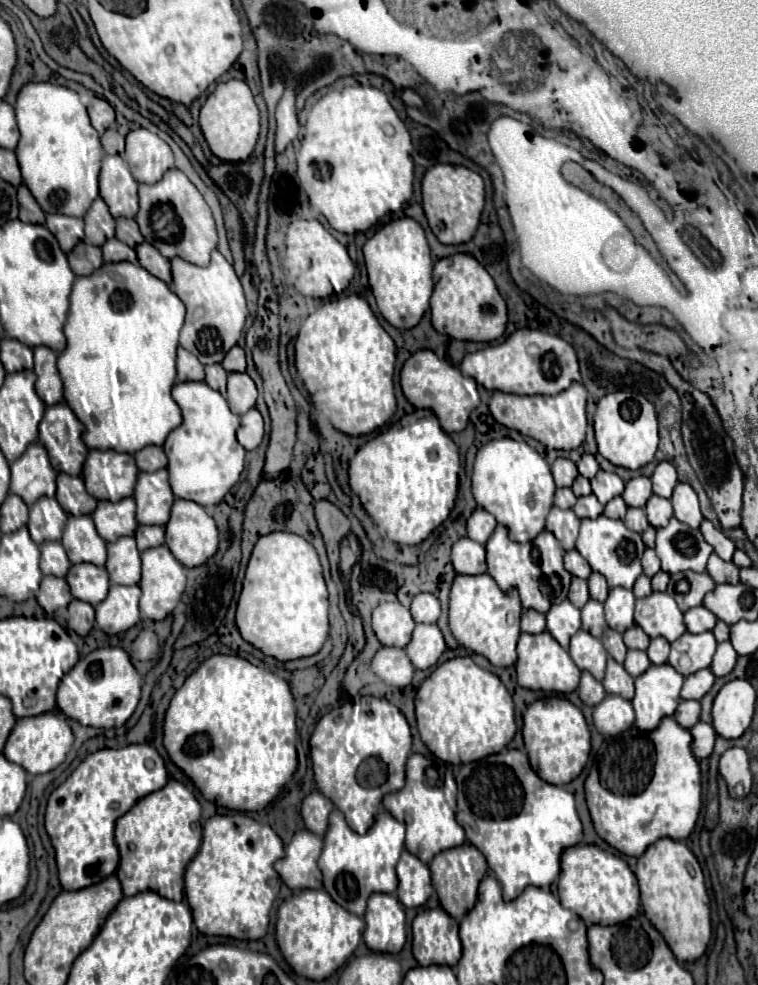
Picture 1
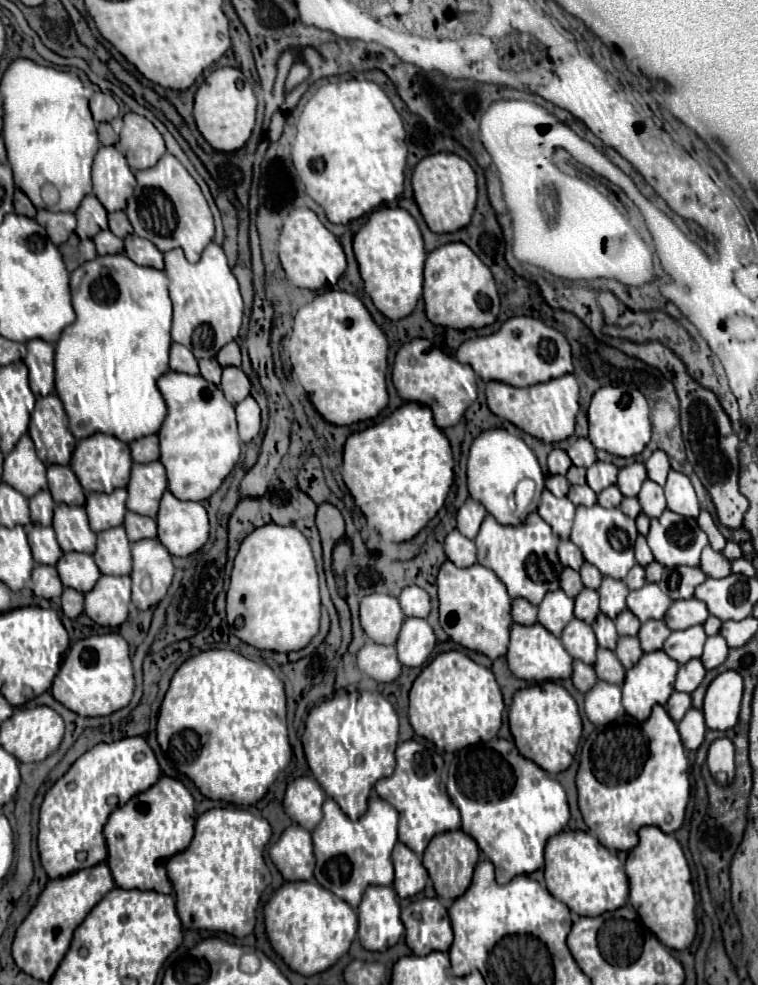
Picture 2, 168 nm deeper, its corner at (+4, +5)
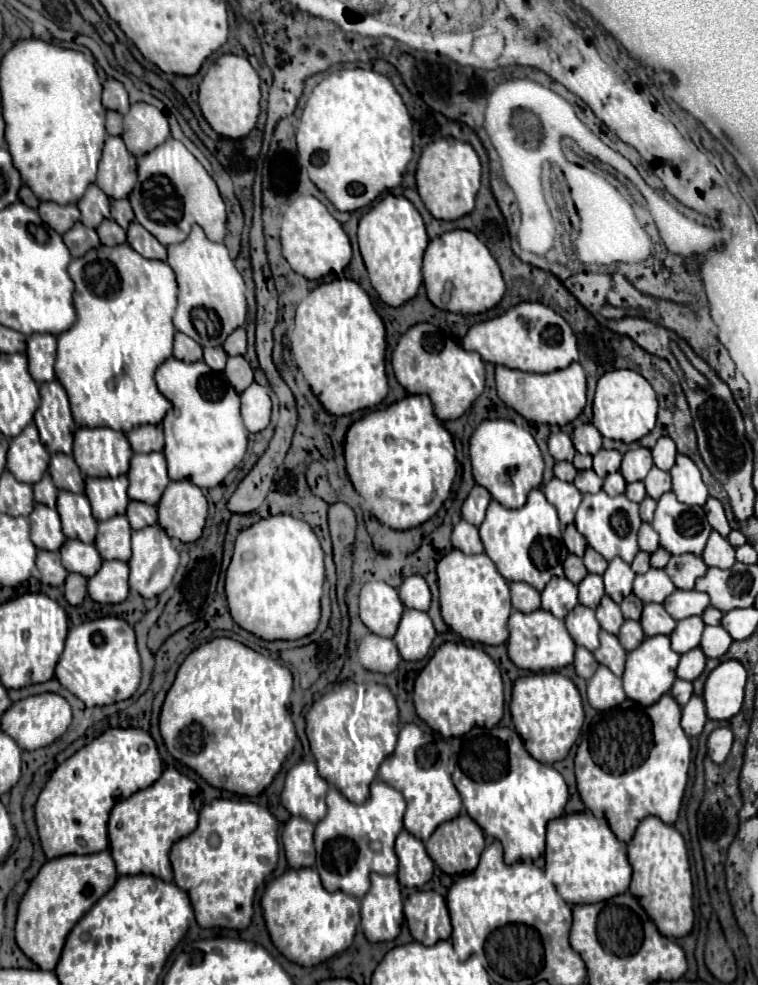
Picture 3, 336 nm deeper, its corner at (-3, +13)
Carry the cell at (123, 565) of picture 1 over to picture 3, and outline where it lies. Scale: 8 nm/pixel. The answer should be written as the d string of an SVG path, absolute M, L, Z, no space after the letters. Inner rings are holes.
M116 515L112 519L106 519L98 523L98 535L96 535L96 549L102 555L102 559L118 559L128 561L130 559L130 525L126 515Z

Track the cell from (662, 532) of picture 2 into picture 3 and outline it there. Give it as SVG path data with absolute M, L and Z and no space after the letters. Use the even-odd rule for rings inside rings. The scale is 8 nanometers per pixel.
M672 491L658 499L652 527L660 535L660 545L672 555L702 555L712 531L704 509L680 503Z

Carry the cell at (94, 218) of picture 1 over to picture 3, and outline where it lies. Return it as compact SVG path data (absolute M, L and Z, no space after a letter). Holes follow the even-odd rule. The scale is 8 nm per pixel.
M92 183L78 201L78 209L82 213L80 221L86 227L98 227L104 219L110 217L110 199L98 185Z

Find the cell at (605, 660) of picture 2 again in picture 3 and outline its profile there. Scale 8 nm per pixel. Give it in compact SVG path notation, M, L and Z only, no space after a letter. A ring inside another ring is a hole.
M600 631L600 647L594 651L594 657L600 665L606 665L614 675L624 673L624 661L626 661L626 651L620 645L618 637L606 631Z

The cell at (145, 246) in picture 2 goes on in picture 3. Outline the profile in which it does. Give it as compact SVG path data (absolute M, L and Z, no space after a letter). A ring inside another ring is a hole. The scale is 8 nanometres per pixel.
M132 221L128 227L128 243L134 251L144 255L146 259L160 259L160 261L166 259L166 247L136 221Z

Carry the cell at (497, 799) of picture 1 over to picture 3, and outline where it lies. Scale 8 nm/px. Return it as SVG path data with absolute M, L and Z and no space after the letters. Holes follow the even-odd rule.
M508 727L472 729L466 733L456 757L452 781L462 795L468 815L484 833L504 845L506 863L538 859L544 853L546 823L560 817L568 803L568 787L562 775L552 765L532 759L520 735Z

